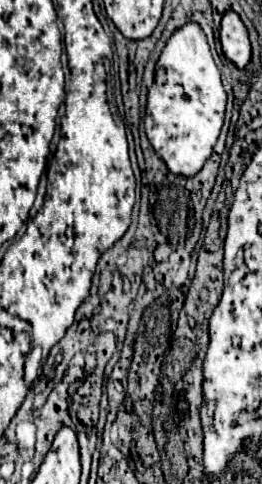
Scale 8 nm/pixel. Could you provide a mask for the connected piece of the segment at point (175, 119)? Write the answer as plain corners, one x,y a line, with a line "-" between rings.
195,21
181,25
169,37
165,49
159,55
159,61
155,67
155,81
149,89
149,101
147,101
147,109
145,109
147,139
151,141
157,155
167,163
171,173
193,177
195,173
201,171
205,161
211,157
213,147
217,143
217,137
219,137
219,131
223,127
225,101
227,101
227,95
221,85
221,73
211,57
209,43
207,43
207,37
203,33
201,25

